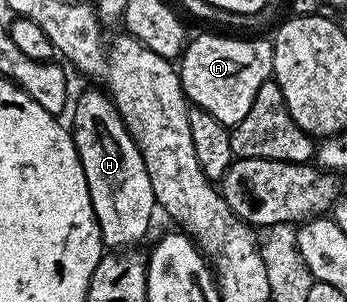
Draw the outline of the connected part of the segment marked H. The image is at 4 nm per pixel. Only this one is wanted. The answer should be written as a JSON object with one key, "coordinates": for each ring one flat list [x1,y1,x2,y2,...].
{"coordinates":[[98,89,79,95,74,105,72,136,84,167,84,179,88,179,88,195,92,199,102,244,110,251,125,251,137,246,138,240,149,231,150,220,156,214,156,202,152,195,152,179,148,179,148,167,144,167,144,159,132,135,126,130,114,102]]}

